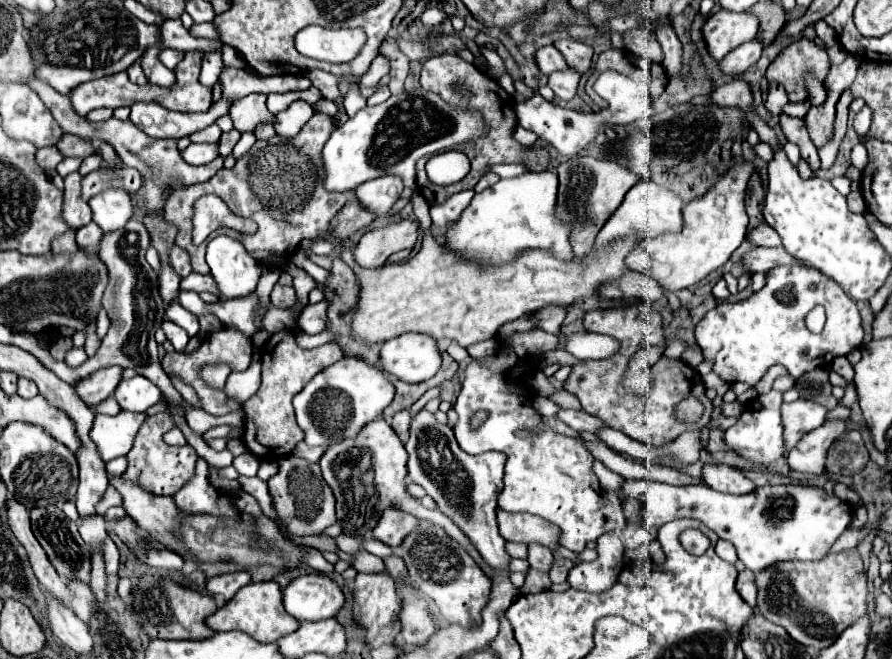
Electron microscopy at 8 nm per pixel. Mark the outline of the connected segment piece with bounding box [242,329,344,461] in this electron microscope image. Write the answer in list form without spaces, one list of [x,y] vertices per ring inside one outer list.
[[[282,329],[270,337],[270,341],[264,343],[262,351],[262,385],[242,405],[246,419],[244,419],[244,435],[242,441],[250,449],[252,455],[256,455],[262,461],[278,461],[292,453],[298,441],[302,441],[302,429],[298,429],[298,423],[294,419],[292,399],[296,393],[300,393],[306,383],[318,375],[322,369],[334,365],[344,357],[342,349],[336,343],[326,343],[316,349],[302,349],[294,335],[288,329]]]

